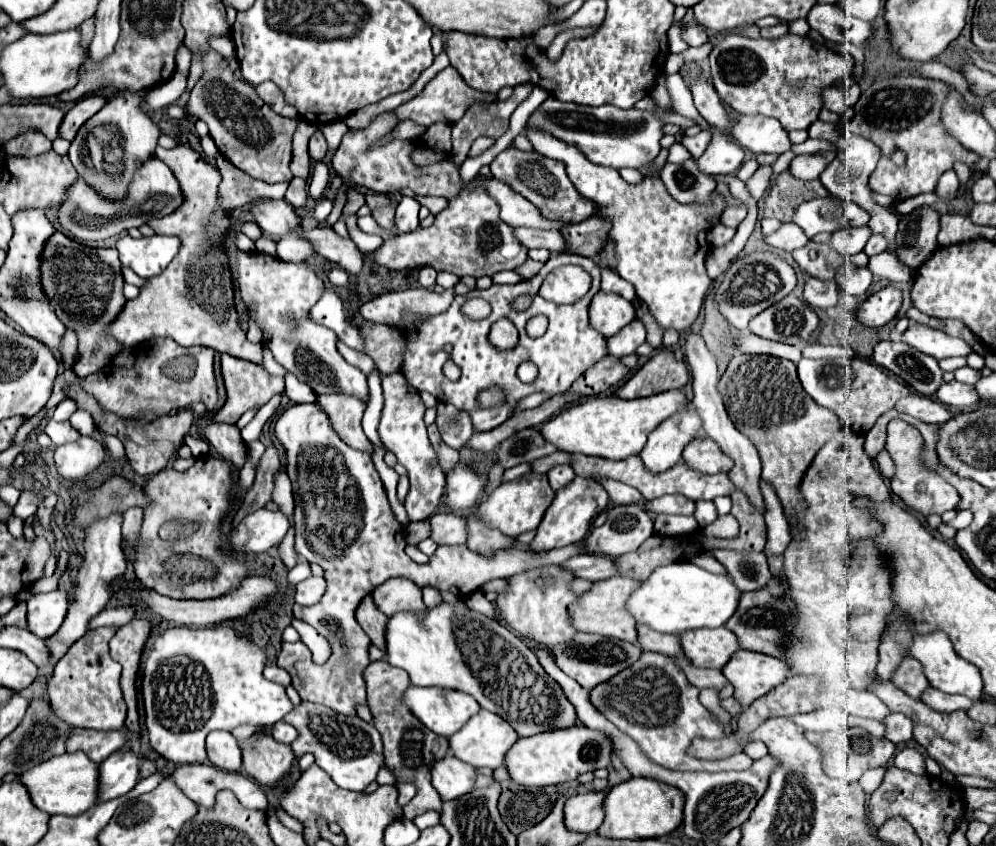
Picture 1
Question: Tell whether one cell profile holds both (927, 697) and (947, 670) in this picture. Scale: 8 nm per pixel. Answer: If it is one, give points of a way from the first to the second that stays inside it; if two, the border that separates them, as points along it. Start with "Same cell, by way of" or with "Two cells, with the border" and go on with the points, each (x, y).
Two cells, with the border (930, 686), (939, 689), (943, 693), (969, 697), (972, 702)

